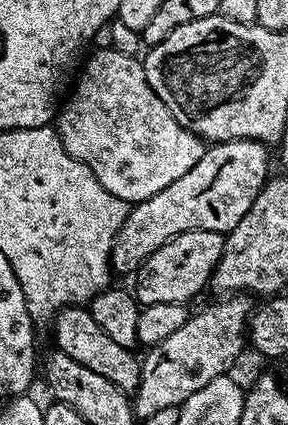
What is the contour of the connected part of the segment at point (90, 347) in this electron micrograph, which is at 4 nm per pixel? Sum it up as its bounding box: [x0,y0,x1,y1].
[53,308,143,394]

